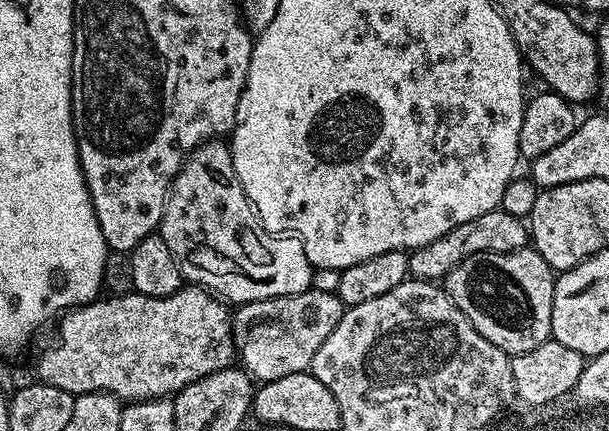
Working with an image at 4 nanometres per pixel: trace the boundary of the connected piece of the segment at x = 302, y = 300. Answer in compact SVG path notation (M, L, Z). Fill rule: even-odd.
M312 288L288 297L261 299L238 306L233 313L233 340L242 368L261 383L306 372L313 355L317 355L317 347L329 339L333 327L343 318L344 308L338 293Z

